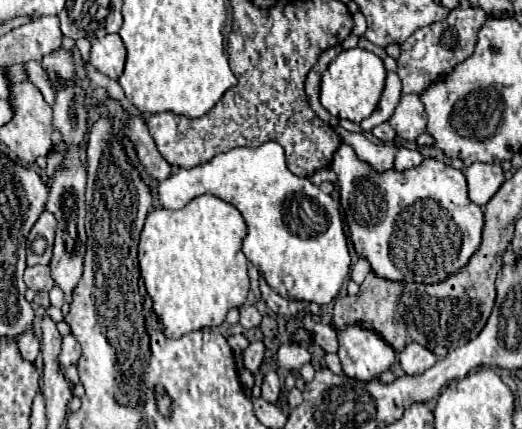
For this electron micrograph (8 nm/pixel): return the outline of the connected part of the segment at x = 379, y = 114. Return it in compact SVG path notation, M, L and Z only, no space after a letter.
M388 72L388 78L386 78L386 86L384 86L384 94L376 106L376 110L372 112L372 116L368 116L366 120L360 122L360 128L362 130L372 130L374 126L386 122L394 108L398 106L398 100L400 100L400 94L402 94L402 82L398 78L396 72Z

